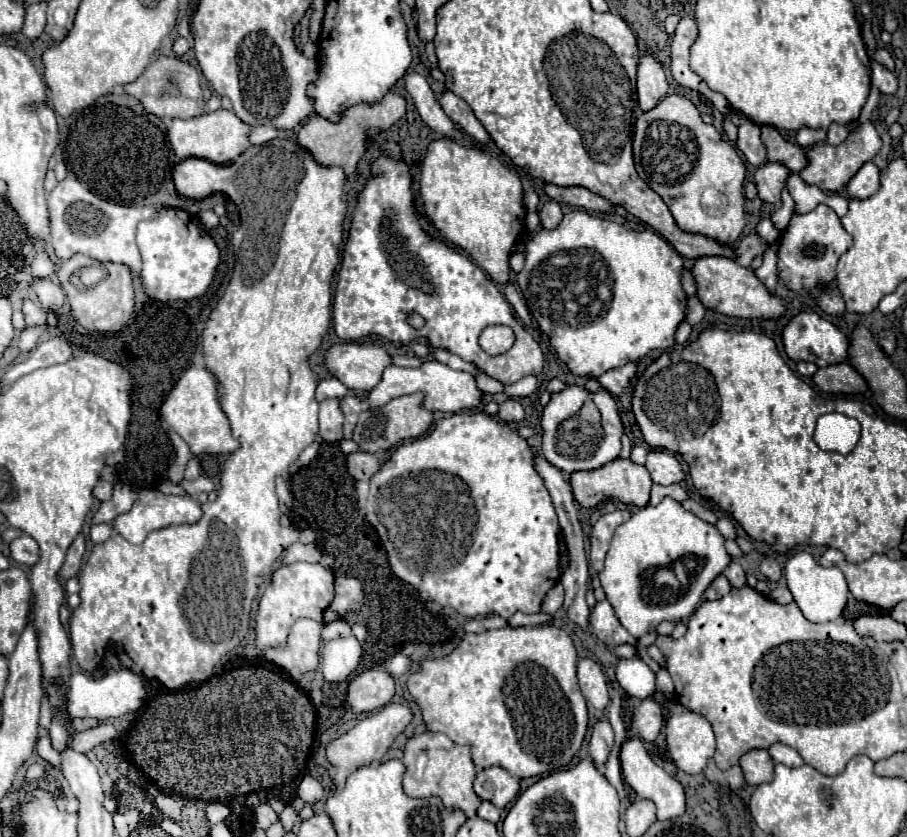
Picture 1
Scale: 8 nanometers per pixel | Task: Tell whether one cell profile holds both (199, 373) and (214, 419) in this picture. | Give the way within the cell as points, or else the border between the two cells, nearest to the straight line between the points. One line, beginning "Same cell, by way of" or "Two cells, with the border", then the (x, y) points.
Same cell, by way of (206, 396)

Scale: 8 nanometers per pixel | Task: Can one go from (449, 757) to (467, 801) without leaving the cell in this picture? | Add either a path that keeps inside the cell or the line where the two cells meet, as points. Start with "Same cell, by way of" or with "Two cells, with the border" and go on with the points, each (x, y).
Same cell, by way of (459, 771), (468, 800)

